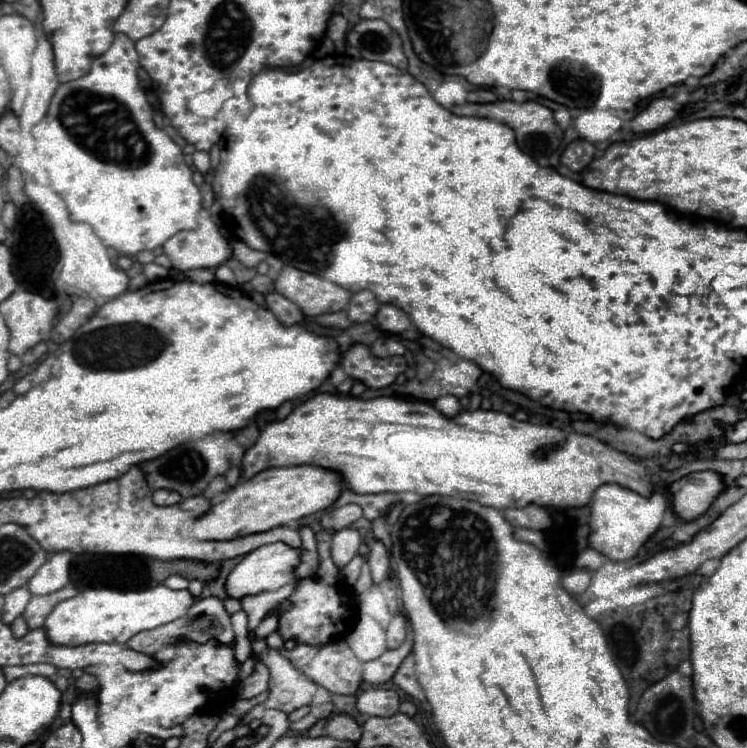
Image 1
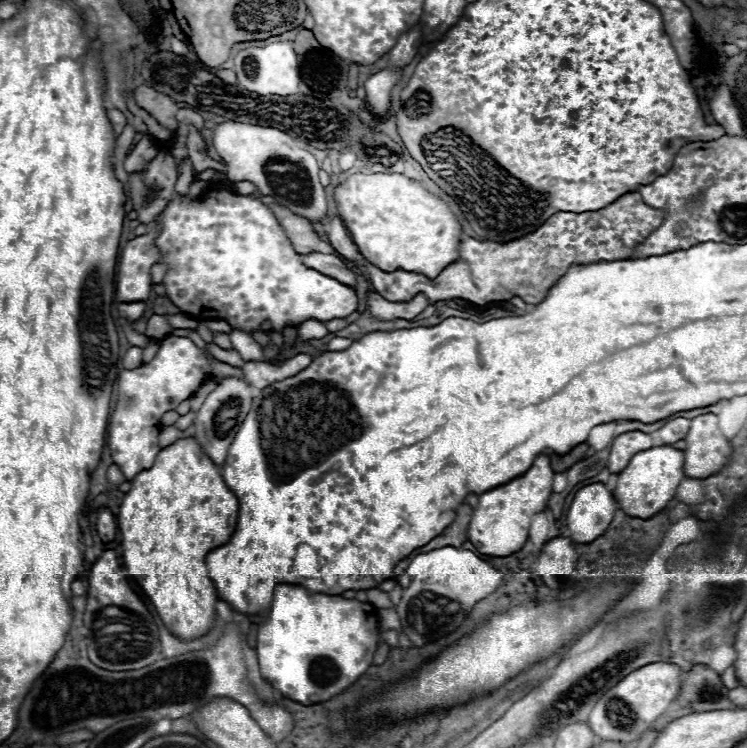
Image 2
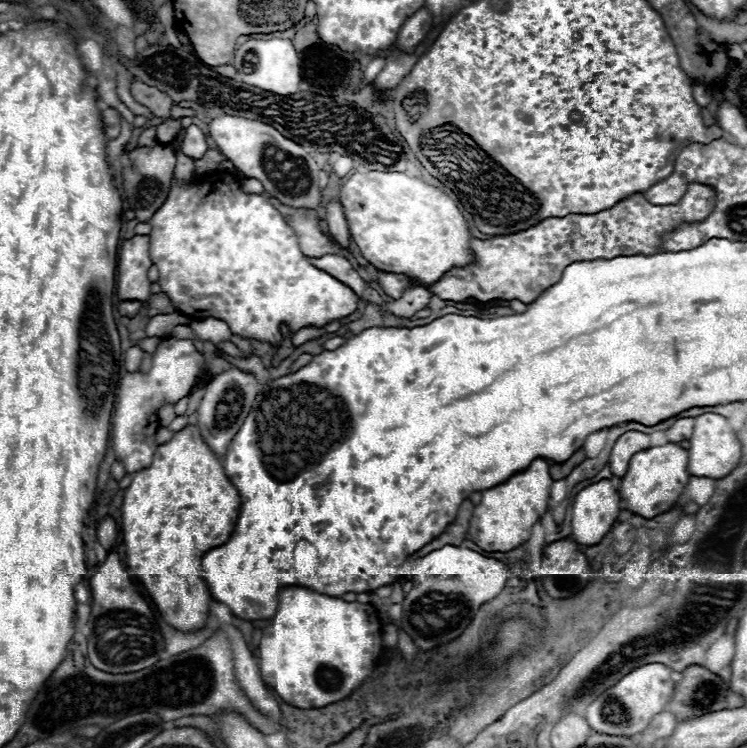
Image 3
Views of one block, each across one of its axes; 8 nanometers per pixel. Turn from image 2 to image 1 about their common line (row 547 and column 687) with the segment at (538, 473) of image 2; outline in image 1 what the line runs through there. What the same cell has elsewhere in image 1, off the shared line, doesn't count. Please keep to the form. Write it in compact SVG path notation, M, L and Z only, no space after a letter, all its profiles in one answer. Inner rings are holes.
M714 470L692 472L666 486L666 492L672 496L672 512L684 520L694 522L714 502L714 498L724 492L726 484L722 474Z

